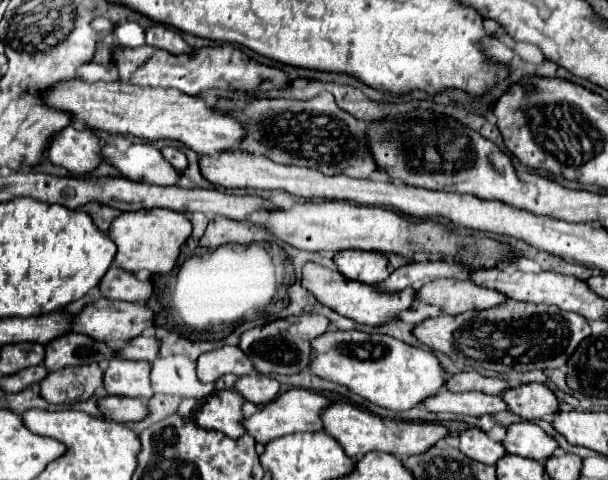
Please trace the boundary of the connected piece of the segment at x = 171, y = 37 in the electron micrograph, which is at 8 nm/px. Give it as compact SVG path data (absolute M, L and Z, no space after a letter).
M152 24L146 28L146 44L168 50L170 54L184 54L184 52L190 54L192 52L192 48L182 40L182 36L174 32L172 28L166 28L164 24Z

